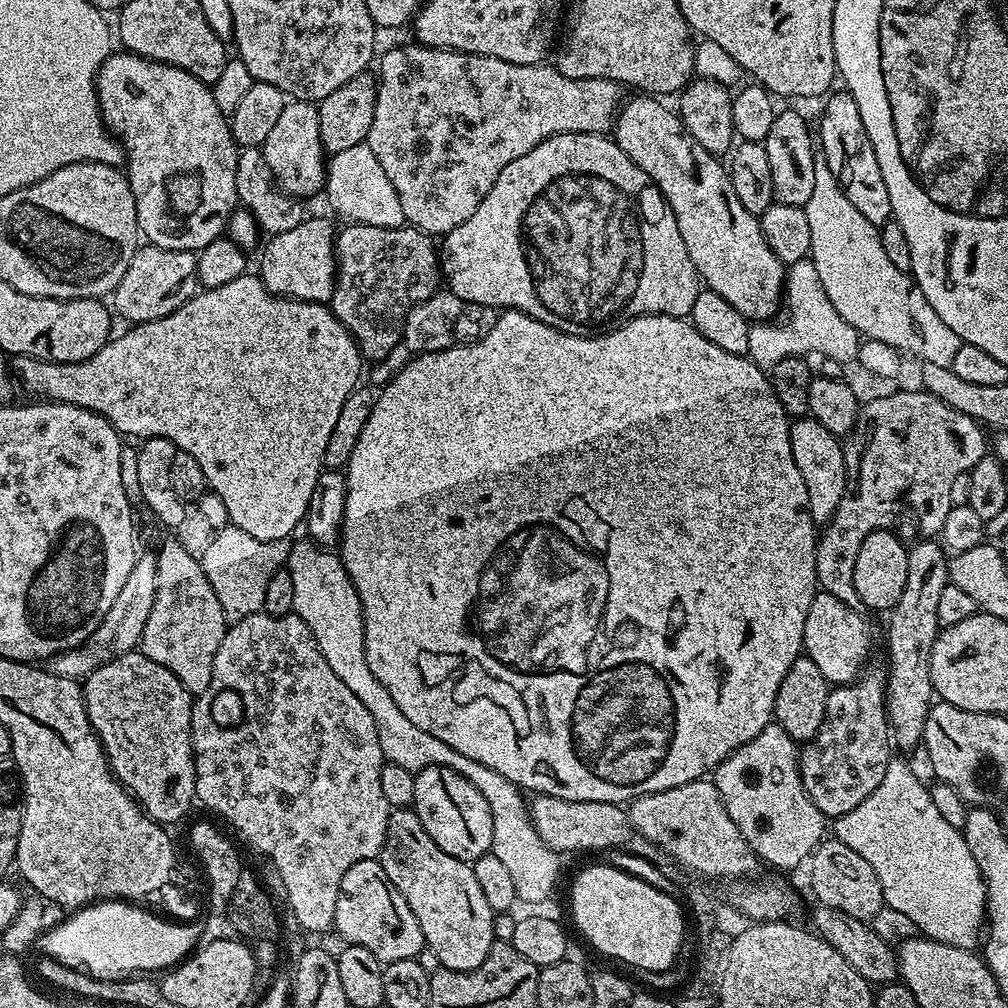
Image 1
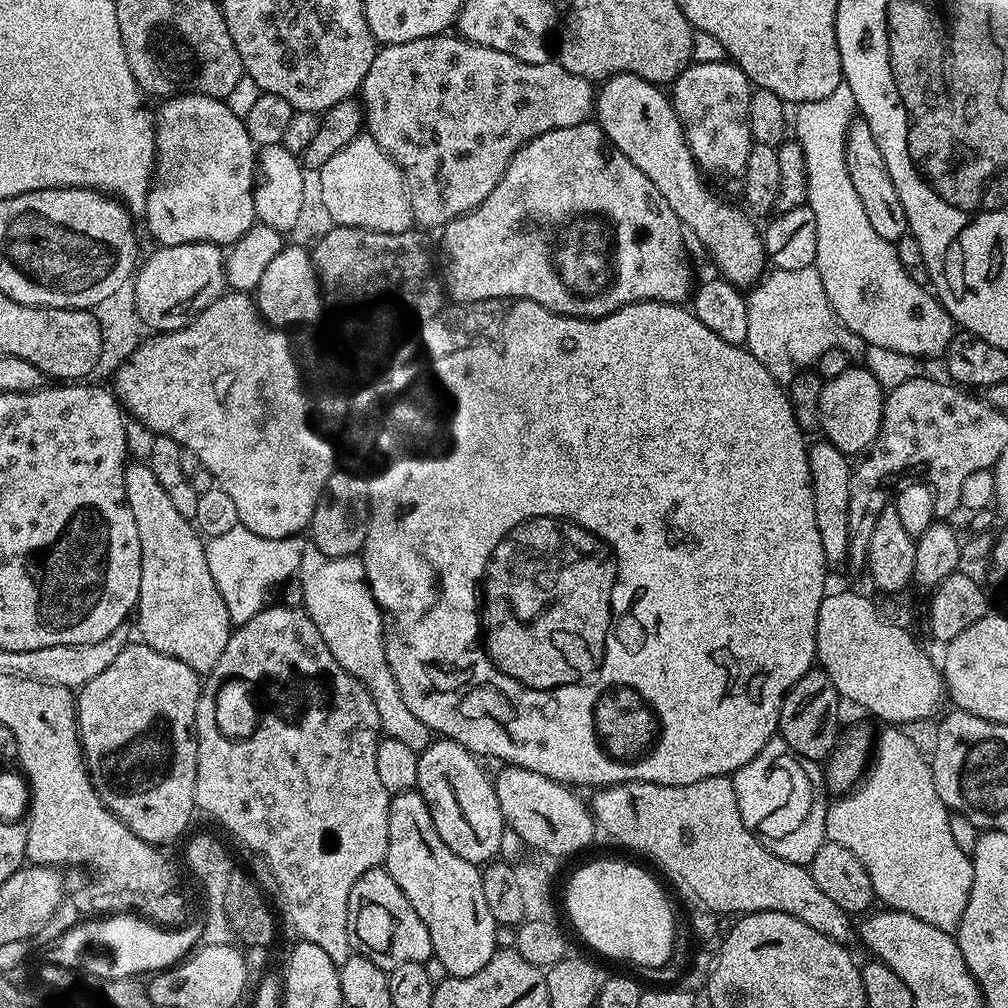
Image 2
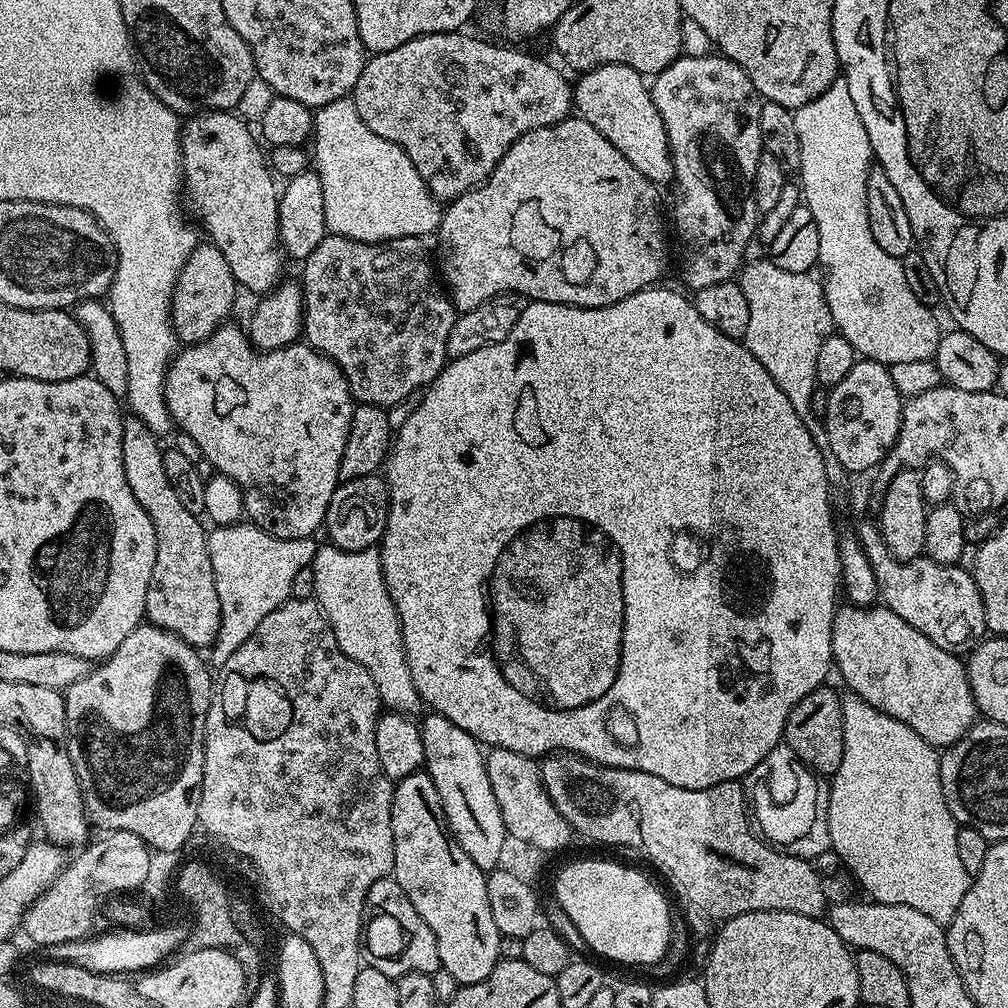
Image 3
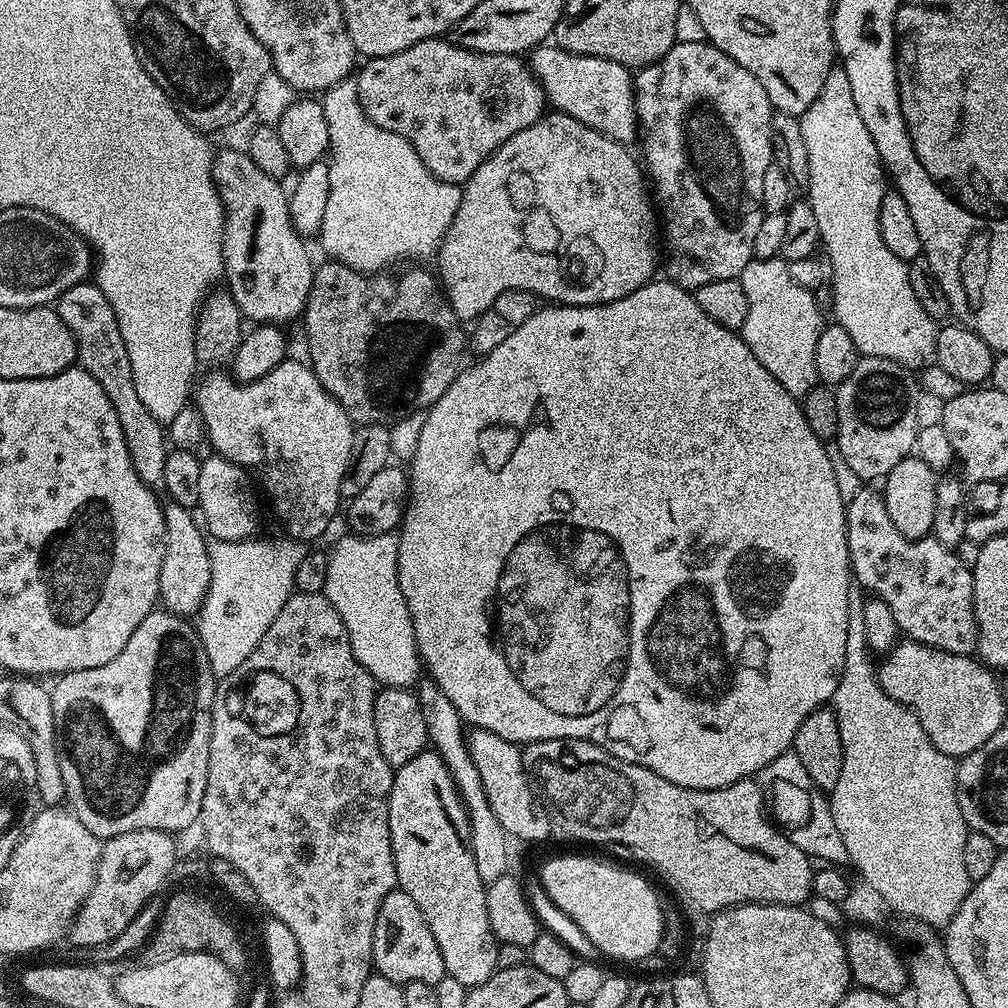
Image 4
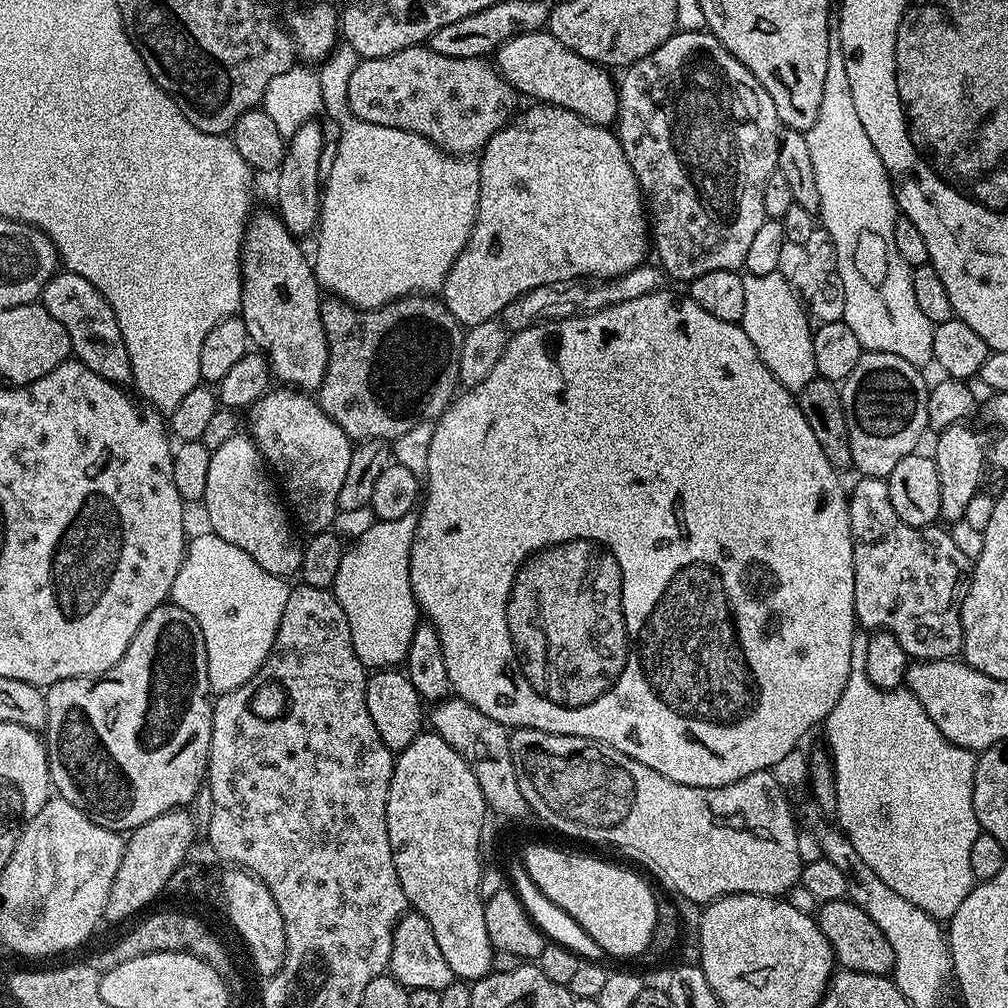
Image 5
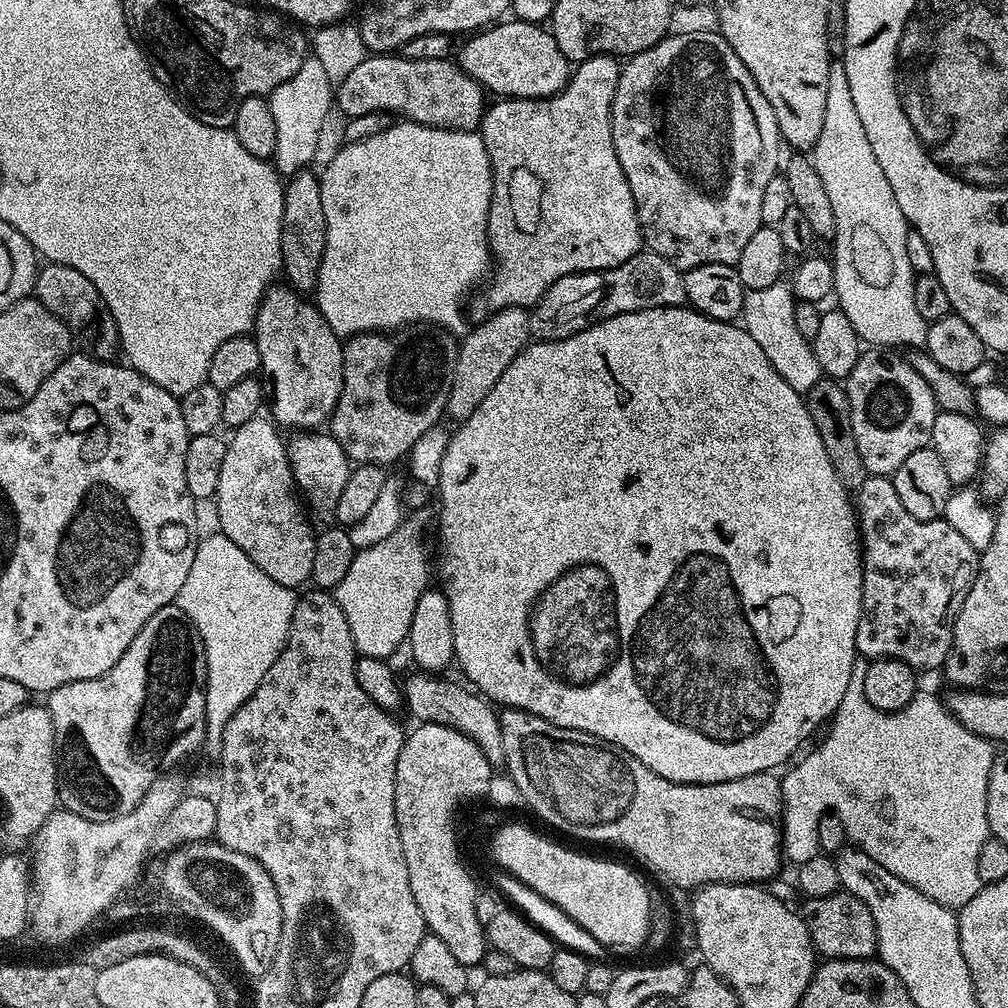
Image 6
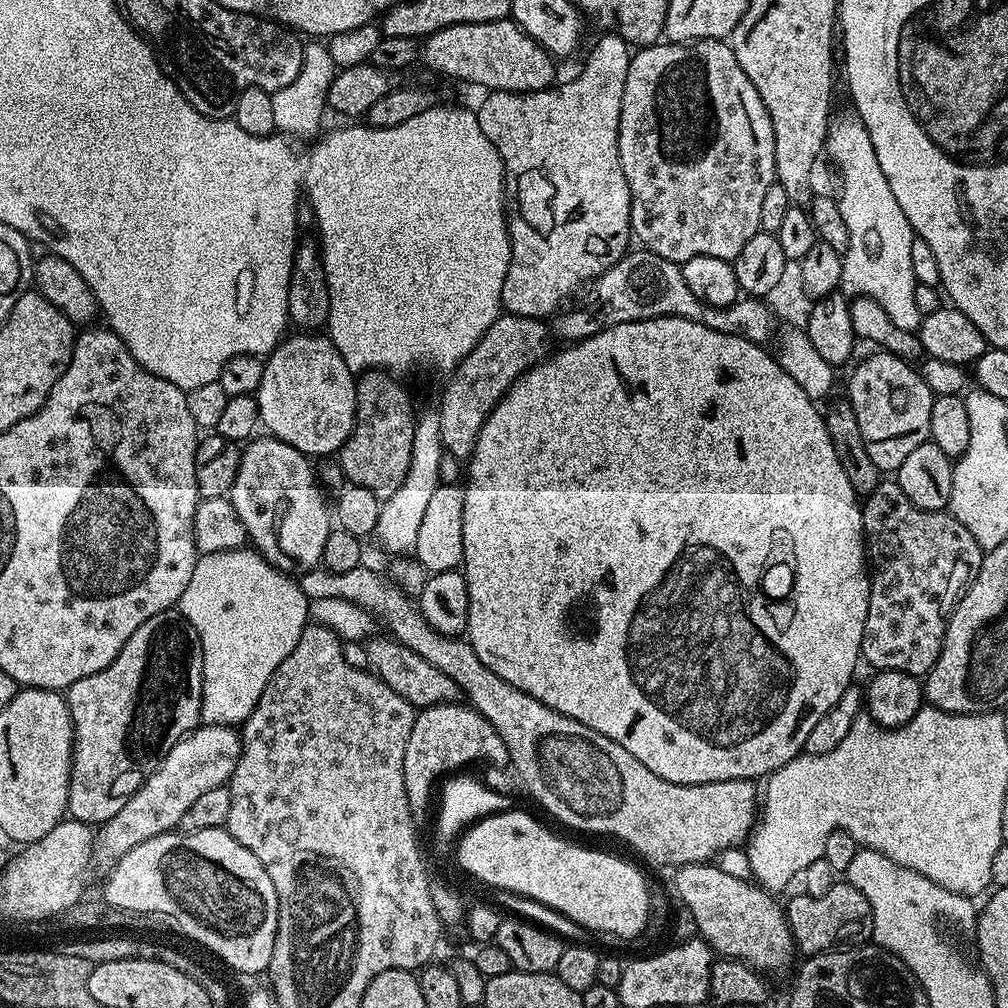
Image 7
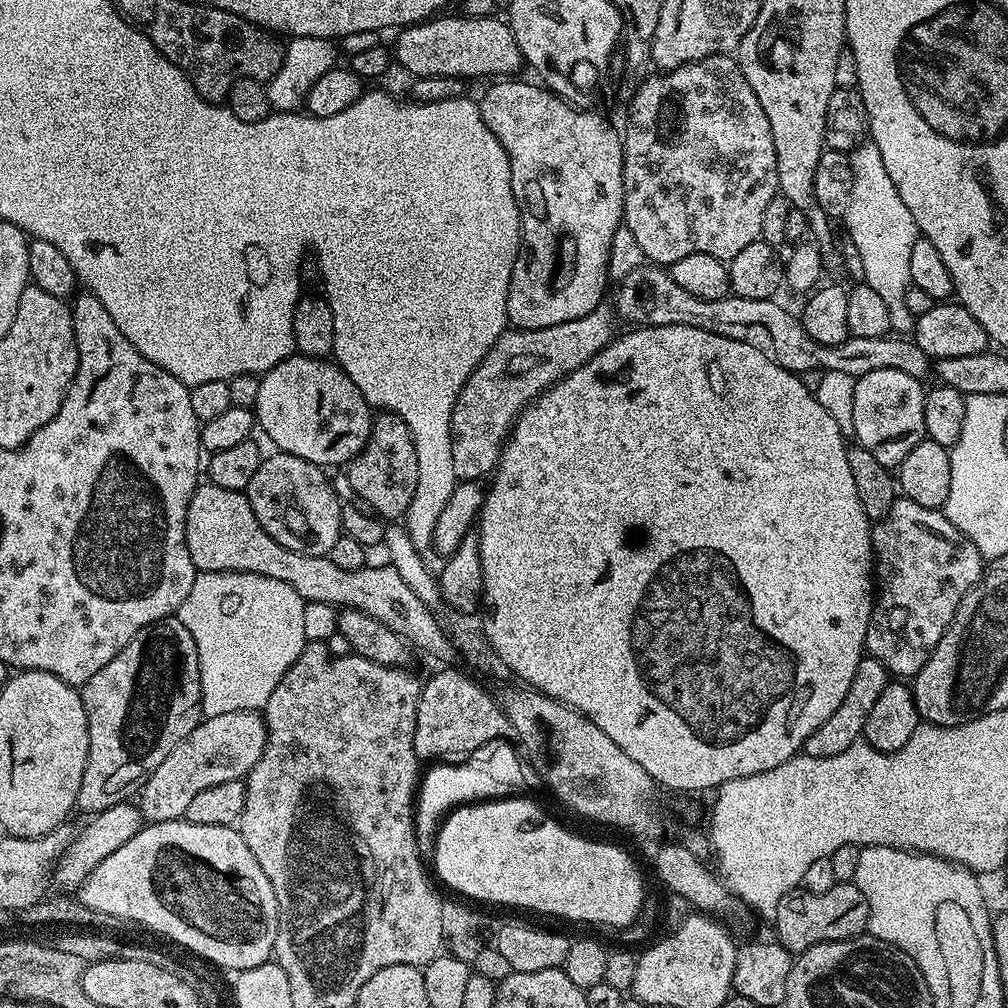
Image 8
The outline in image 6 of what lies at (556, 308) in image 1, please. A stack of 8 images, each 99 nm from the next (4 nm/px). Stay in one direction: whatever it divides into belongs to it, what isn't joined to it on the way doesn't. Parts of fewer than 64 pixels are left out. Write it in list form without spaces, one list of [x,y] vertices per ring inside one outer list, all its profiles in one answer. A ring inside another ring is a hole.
[[[615,55],[587,56],[585,60],[575,65],[574,71],[569,75],[568,85],[558,94],[543,96],[540,100],[517,100],[515,98],[500,98],[487,105],[484,119],[479,126],[480,137],[484,140],[486,154],[490,158],[492,167],[492,201],[488,215],[488,250],[494,267],[487,281],[488,289],[484,292],[484,304],[488,310],[498,308],[531,309],[536,301],[544,296],[544,292],[558,278],[569,276],[575,272],[601,272],[604,268],[616,268],[626,262],[635,252],[641,251],[642,237],[640,223],[636,213],[634,194],[630,194],[630,182],[626,182],[626,174],[622,166],[618,166],[618,154],[614,154],[612,141],[612,103],[614,90],[618,90],[618,78],[622,67],[621,61]]]

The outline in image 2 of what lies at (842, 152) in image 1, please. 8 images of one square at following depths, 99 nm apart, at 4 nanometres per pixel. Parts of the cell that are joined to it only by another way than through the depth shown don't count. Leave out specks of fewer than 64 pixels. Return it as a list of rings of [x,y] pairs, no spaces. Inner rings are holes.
[[[863,118],[853,119],[846,134],[846,170],[850,174],[850,182],[858,194],[859,201],[866,209],[866,218],[878,238],[886,238],[893,242],[900,240],[908,232],[906,210],[902,210],[902,202],[898,198],[898,190],[894,190],[894,182],[890,178],[890,170],[886,170],[886,162],[882,158],[882,150],[878,150],[878,142]]]

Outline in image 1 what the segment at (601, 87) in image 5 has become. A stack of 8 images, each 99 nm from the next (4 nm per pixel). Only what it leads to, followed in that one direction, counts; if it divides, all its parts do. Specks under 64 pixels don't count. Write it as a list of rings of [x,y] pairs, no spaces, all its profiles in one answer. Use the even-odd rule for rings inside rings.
[[[636,94],[633,97],[629,104],[627,101],[621,107],[614,121],[616,145],[660,188],[660,193],[676,216],[678,234],[682,234],[682,242],[686,242],[686,250],[707,291],[722,294],[722,298],[726,298],[726,302],[730,302],[730,306],[734,306],[734,310],[738,310],[738,314],[742,314],[749,322],[771,321],[771,316],[779,308],[781,311],[785,299],[786,268],[770,250],[758,217],[750,214],[750,210],[738,202],[738,194],[734,194],[727,167],[723,163],[720,165],[716,161],[719,159],[693,138],[679,115],[664,105],[667,103],[647,94]]]

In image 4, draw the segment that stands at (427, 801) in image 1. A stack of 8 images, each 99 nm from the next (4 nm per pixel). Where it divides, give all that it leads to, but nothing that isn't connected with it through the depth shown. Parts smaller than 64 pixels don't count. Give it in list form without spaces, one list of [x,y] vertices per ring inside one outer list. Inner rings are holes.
[[[430,678],[421,679],[417,683],[416,693],[422,708],[422,718],[425,719],[429,743],[452,772],[456,788],[468,810],[469,844],[472,847],[475,865],[478,866],[478,876],[487,885],[509,873],[504,845],[506,833],[502,830],[497,818],[494,817],[494,812],[490,810],[485,791],[482,789],[482,780],[478,775],[478,768],[474,766],[474,760],[470,757],[466,728],[458,710],[454,709],[450,698],[442,693],[442,690]]]

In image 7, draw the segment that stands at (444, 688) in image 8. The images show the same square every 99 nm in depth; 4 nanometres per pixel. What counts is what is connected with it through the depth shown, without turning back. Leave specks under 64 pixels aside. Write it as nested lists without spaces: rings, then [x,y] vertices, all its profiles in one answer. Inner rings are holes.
[[[449,702],[419,709],[414,730],[410,730],[410,742],[406,742],[406,758],[402,758],[408,809],[414,814],[426,811],[428,803],[431,800],[433,803],[437,785],[449,774],[467,769],[467,764],[475,760],[484,760],[488,764],[509,761],[506,742],[502,742],[494,726],[490,726],[488,719],[477,708],[467,702]]]

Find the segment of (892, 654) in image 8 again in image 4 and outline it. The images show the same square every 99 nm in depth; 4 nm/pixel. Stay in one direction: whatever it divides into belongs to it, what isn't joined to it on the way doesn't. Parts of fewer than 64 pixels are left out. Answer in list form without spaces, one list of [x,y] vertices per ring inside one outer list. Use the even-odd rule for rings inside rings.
[[[860,486],[853,496],[849,495],[846,500],[844,517],[846,518],[846,534],[848,535],[848,558],[850,561],[850,572],[854,577],[855,583],[859,585],[865,593],[871,594],[886,606],[890,606],[890,611],[894,614],[894,622],[898,622],[901,633],[909,640],[917,640],[919,644],[925,644],[931,648],[937,648],[943,652],[949,652],[955,656],[972,656],[976,652],[976,639],[978,638],[978,626],[976,625],[976,615],[974,614],[974,586],[972,585],[972,569],[969,565],[962,562],[962,558],[951,548],[947,548],[942,542],[931,538],[922,540],[911,540],[902,534],[898,534],[898,526],[890,522],[890,514],[886,514],[881,493],[876,492],[872,486]]]

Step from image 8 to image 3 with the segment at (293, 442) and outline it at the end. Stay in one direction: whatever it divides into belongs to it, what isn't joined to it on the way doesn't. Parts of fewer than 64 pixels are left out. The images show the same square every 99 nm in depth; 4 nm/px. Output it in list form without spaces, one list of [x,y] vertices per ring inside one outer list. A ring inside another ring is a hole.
[[[235,111],[195,113],[183,121],[180,152],[184,155],[186,196],[188,192],[193,210],[200,215],[200,220],[208,231],[207,239],[218,250],[222,250],[226,262],[230,262],[237,285],[243,291],[245,288],[248,292],[263,294],[271,292],[282,280],[280,267],[283,266],[285,257],[282,255],[280,242],[280,198],[266,152],[260,149],[261,141],[257,133],[253,129],[252,133],[247,126],[249,127]]]

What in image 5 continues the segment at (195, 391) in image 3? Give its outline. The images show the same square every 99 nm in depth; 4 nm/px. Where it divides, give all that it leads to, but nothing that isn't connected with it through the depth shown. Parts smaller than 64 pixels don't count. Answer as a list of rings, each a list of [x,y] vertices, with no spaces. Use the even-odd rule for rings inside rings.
[[[287,386],[277,389],[277,392],[270,390],[252,405],[250,436],[264,463],[274,473],[295,523],[308,528],[309,533],[331,529],[338,511],[338,493],[342,491],[342,481],[350,467],[353,441],[338,422],[321,410],[313,397],[312,400],[308,397],[311,395],[307,391]]]

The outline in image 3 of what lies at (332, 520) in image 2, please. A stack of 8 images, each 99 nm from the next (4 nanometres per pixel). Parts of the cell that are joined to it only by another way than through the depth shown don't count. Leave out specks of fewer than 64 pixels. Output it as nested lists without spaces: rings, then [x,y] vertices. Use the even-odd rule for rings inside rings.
[[[383,475],[363,476],[337,484],[330,498],[330,506],[326,506],[326,518],[322,532],[327,543],[335,548],[357,552],[379,545],[388,517],[388,481]]]

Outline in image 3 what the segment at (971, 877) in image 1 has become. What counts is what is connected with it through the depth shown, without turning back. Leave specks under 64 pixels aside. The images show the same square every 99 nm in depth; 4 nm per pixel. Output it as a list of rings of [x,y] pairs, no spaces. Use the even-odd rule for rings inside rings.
[[[845,695],[842,714],[842,766],[831,776],[832,789],[829,787],[826,792],[831,851],[836,852],[837,858],[849,868],[851,879],[859,887],[861,884],[875,903],[914,906],[926,918],[934,918],[934,922],[946,926],[954,918],[962,898],[966,898],[970,876],[958,858],[958,825],[942,794],[940,752],[914,734],[906,722],[890,718],[890,714],[870,706],[860,696]]]

